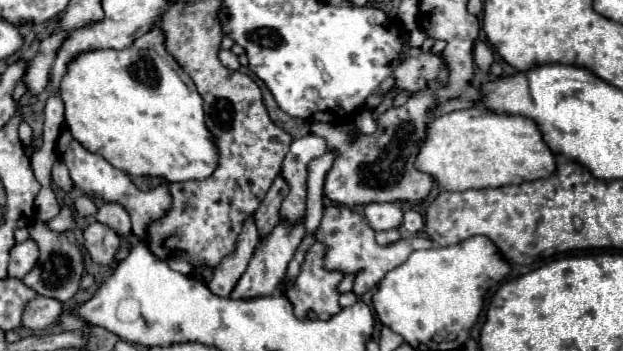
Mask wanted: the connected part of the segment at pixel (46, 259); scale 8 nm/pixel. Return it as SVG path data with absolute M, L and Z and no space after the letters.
M34 221L28 231L30 231L30 239L38 245L40 257L34 269L22 281L28 287L32 287L38 295L44 295L44 297L54 297L58 301L62 301L62 297L74 297L84 273L84 255L78 249L78 245L70 241L66 233L50 231L44 221Z

